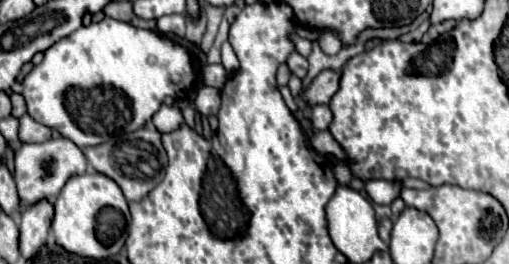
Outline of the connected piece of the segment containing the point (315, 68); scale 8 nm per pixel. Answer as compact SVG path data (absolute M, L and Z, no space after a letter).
M367 29L365 33L361 33L361 37L357 39L355 45L343 47L335 57L327 57L327 55L319 49L319 45L313 43L313 49L311 49L309 57L307 57L307 61L309 61L309 71L307 71L307 77L303 79L303 87L307 89L309 83L311 83L323 69L341 69L351 57L355 57L355 55L367 51L367 49L365 49L367 41L371 41L371 39L385 39L385 35L387 35L385 29Z

